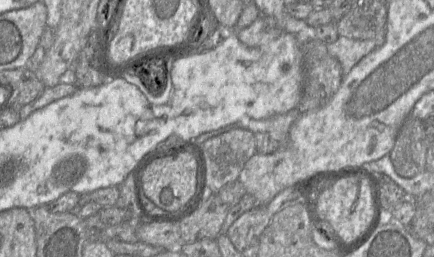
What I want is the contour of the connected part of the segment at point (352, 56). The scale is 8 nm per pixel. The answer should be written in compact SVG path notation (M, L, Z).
M381 33L376 38L368 40L339 36L335 42L326 44L326 46L329 54L339 61L344 77L364 56L380 47L384 42L385 34Z

